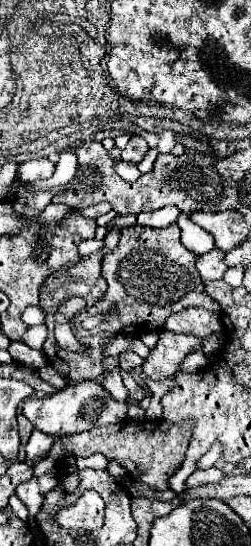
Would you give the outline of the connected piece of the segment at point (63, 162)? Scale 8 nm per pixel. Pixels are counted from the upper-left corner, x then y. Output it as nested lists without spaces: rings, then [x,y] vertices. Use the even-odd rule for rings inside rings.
[[[65,150],[61,152],[61,158],[55,166],[55,174],[43,182],[43,186],[33,186],[33,188],[51,188],[51,186],[63,186],[67,184],[73,176],[75,176],[75,168],[77,168],[77,156],[73,150]]]

